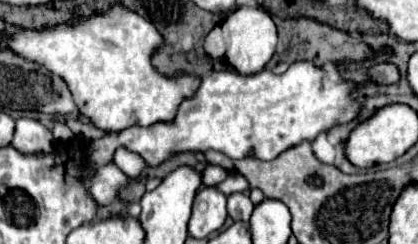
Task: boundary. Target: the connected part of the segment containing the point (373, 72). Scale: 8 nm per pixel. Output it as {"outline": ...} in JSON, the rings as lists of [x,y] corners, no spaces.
{"outline":[[[379,62],[379,64],[373,64],[369,68],[369,76],[375,84],[381,84],[381,86],[389,86],[389,84],[395,84],[399,82],[399,68],[393,64],[393,62]]]}

